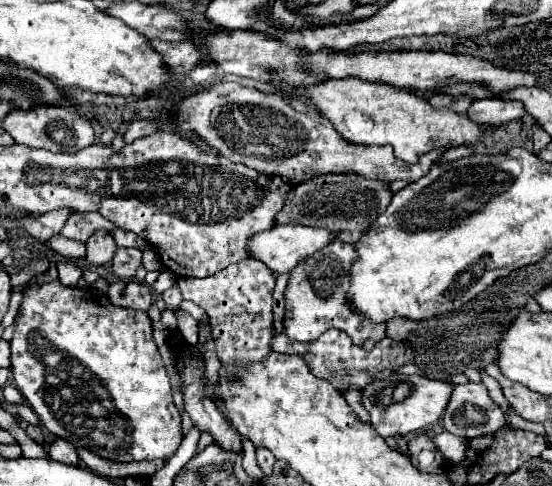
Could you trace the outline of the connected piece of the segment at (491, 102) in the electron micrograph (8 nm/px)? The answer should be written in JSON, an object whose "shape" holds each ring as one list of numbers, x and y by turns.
{"shape":[[494,98,474,100,468,108,468,118,480,126,502,126,522,116,522,106,518,106,518,102,498,102]]}

